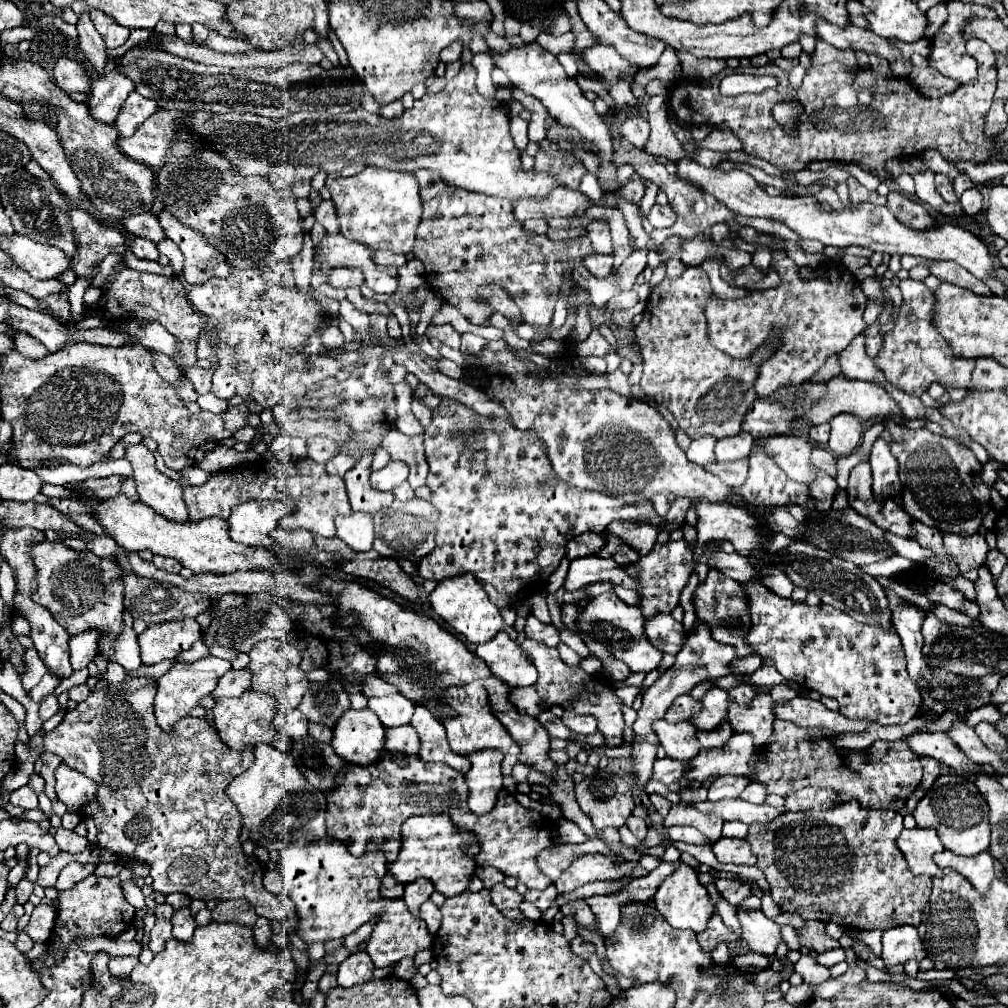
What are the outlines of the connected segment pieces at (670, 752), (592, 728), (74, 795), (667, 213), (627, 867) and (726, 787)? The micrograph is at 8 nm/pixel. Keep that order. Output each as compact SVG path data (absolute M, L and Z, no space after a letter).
M659 719L659 721L655 721L653 731L657 733L661 745L665 747L667 757L671 757L671 759L685 763L701 751L701 745L695 737L697 729L691 725L691 721L667 723L665 719Z
M565 711L561 719L563 719L563 723L565 723L573 733L591 735L591 733L597 731L597 721L595 721L595 717L591 717L591 715L577 715L577 713Z
M59 765L55 771L57 777L57 797L67 805L69 813L79 813L83 807L97 797L97 783L85 777L83 773L77 773L69 769L67 765Z
M657 203L651 208L647 217L655 229L671 227L676 218L677 215L669 204L662 206Z
M589 853L589 855L581 855L577 857L563 873L561 877L553 883L557 887L557 893L571 893L577 887L583 887L585 883L591 881L615 881L621 879L623 875L631 873L635 867L635 863L623 861L617 869L615 869L615 861L611 861L609 857L601 855L601 853Z
M723 775L719 779L713 779L709 785L709 801L721 801L727 797L739 797L739 793L749 785L747 777L733 777Z

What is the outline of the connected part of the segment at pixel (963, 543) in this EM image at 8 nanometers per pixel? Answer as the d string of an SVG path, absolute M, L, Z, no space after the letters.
M943 533L943 545L951 551L951 555L955 555L961 575L967 577L969 581L977 581L977 571L979 567L985 565L985 557L989 551L985 537L981 537L979 533L975 535L953 535L953 533L945 535Z

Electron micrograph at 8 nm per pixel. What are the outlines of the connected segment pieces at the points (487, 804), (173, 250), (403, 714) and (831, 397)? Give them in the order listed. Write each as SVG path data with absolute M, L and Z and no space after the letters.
M477 751L469 755L471 769L465 773L465 781L469 787L467 805L471 813L487 815L495 803L497 795L503 789L503 775L501 775L501 751Z
M163 239L163 241L157 243L157 249L159 249L159 253L163 253L163 255L167 255L171 259L173 273L175 275L181 273L181 269L183 269L183 253L179 251L179 247L171 239Z
M391 693L385 697L371 697L369 709L375 711L379 721L389 727L403 727L411 723L411 717L415 713L415 705L409 703L401 693Z
M837 375L833 379L827 381L827 391L821 399L813 401L811 403L811 409L799 417L795 417L795 421L803 421L803 423L809 423L809 425L821 425L821 423L827 423L833 415L839 415L839 413L851 413L855 417L861 417L861 419L871 419L871 417L887 417L891 413L895 415L901 415L901 409L899 405L887 395L887 391L871 381L861 381L861 379L849 379L845 375Z

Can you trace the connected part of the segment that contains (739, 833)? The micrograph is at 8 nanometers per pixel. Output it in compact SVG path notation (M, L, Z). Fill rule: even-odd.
M725 823L723 825L723 835L725 837L747 837L747 831L749 831L749 827L747 825L743 825L743 823Z

